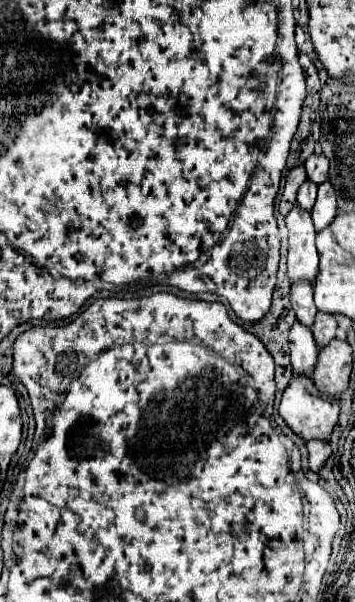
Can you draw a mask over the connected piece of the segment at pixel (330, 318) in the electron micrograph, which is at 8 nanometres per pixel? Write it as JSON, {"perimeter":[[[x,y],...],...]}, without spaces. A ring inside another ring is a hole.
{"perimeter":[[[317,313],[315,325],[313,325],[313,337],[317,341],[317,347],[325,347],[331,343],[331,339],[335,339],[335,331],[337,331],[337,321],[335,315],[329,313]]]}

